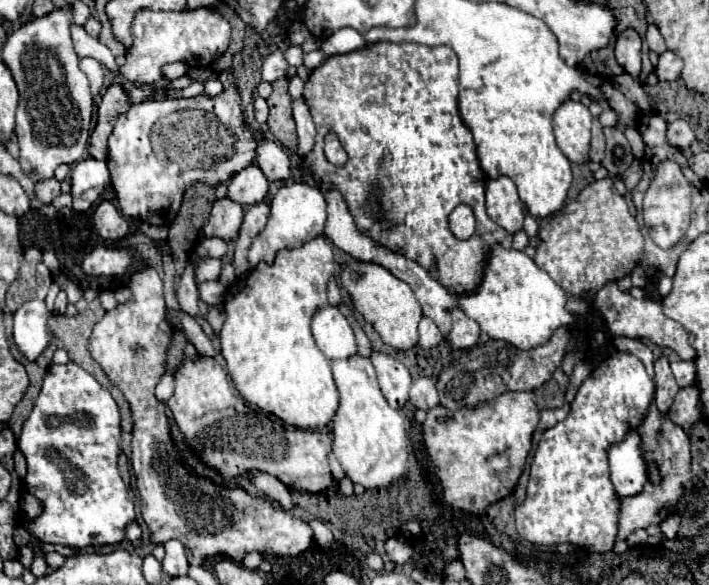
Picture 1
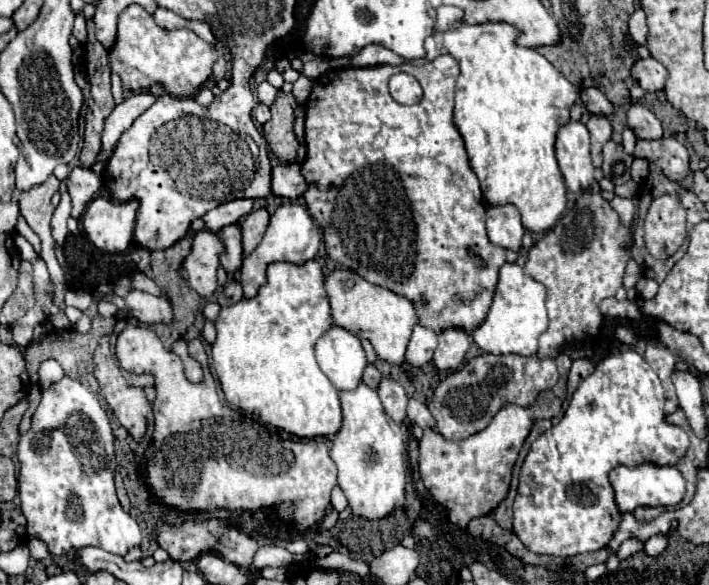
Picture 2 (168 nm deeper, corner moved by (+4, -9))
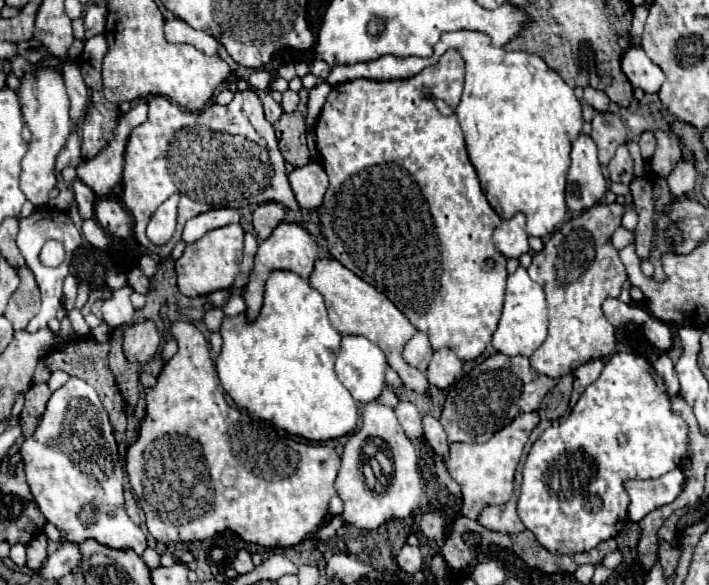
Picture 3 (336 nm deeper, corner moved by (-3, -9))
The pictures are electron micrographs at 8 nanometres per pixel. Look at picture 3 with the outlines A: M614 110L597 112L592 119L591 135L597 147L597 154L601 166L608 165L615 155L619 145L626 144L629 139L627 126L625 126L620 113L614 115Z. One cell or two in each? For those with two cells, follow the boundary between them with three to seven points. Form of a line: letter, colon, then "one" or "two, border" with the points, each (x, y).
A: one

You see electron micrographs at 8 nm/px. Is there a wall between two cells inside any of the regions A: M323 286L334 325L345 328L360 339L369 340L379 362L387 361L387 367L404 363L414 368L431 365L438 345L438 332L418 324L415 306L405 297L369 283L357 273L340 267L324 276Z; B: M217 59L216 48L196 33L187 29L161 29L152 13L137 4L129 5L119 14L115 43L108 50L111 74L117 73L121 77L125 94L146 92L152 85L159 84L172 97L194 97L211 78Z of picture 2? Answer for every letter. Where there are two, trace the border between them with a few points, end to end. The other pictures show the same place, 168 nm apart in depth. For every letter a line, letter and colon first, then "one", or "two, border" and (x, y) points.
A: two, border (417, 324), (411, 329), (404, 352), (405, 362)
B: one

